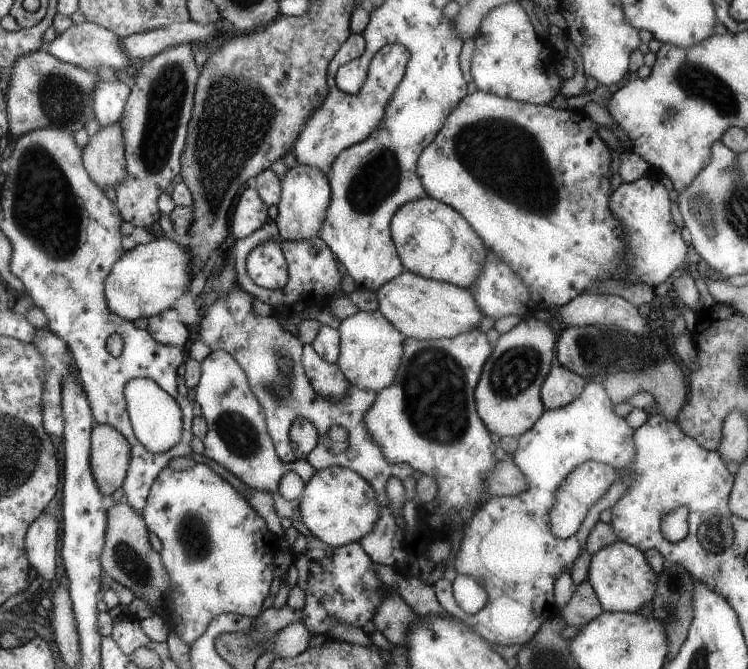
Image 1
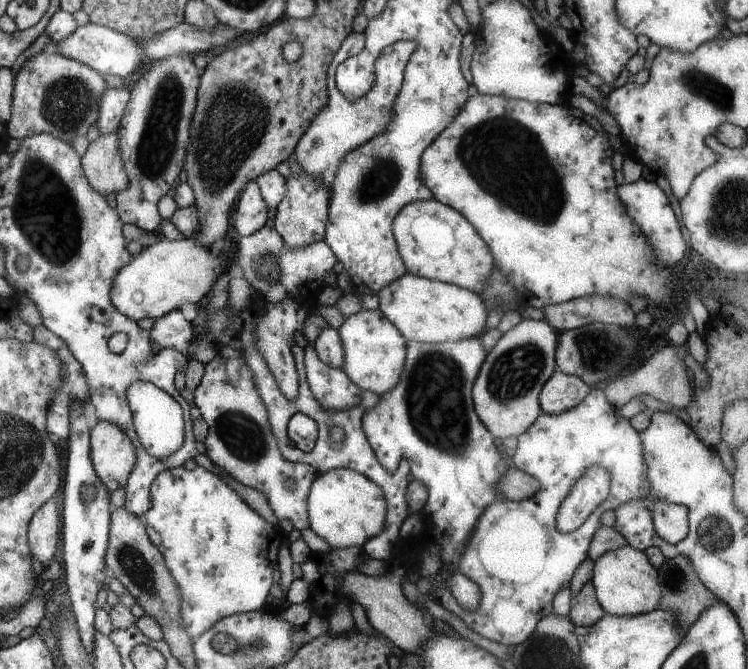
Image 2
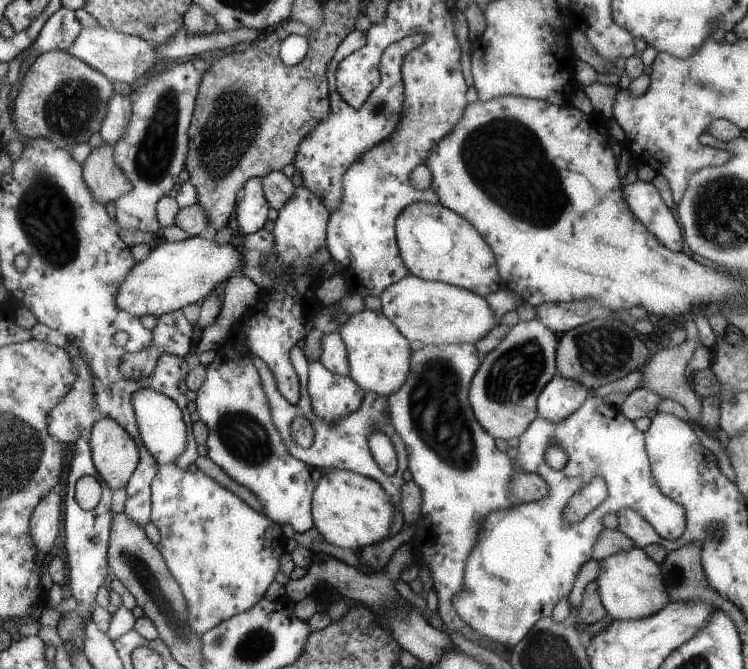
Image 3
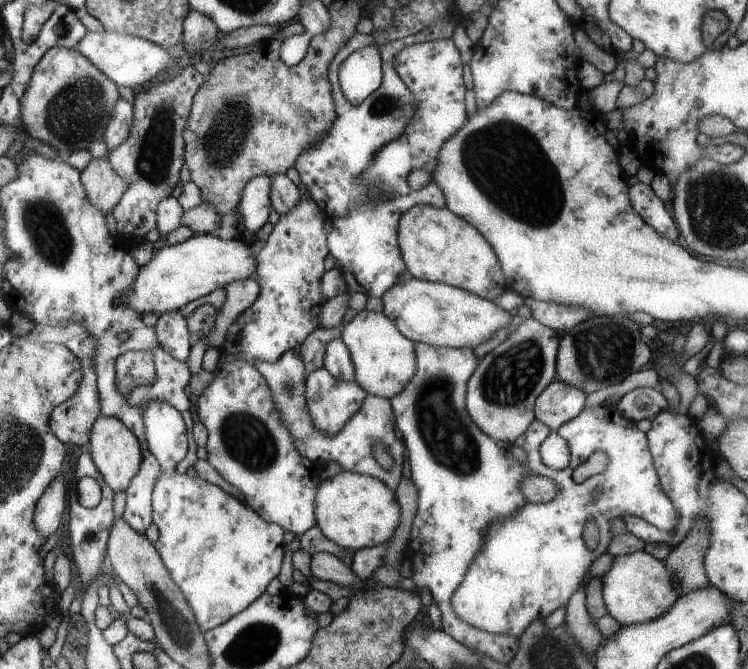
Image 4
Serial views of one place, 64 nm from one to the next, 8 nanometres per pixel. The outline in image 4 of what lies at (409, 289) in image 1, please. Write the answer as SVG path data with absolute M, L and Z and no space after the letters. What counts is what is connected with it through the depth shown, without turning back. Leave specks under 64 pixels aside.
M415 278L403 284L393 284L393 290L385 290L381 302L383 316L393 320L393 324L401 330L401 336L405 336L413 344L421 342L435 348L475 350L479 344L487 342L499 328L509 328L509 322L513 318L509 316L509 312L477 294Z

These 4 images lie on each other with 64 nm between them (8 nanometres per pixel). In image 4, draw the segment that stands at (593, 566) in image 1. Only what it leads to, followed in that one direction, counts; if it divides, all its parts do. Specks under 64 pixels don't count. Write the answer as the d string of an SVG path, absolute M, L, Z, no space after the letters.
M647 552L617 556L611 564L611 570L607 574L601 574L601 578L603 578L603 602L607 608L607 614L615 618L621 624L621 628L647 624L661 618L667 610L673 608L677 598L683 596L679 594L673 574L669 572L669 566Z

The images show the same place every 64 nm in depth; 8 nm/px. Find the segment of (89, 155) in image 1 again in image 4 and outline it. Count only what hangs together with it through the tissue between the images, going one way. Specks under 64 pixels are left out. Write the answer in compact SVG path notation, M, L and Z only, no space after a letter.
M93 158L89 168L83 170L83 184L89 192L91 204L95 204L99 210L105 210L105 214L115 212L117 204L121 198L125 198L125 192L131 186L131 182L117 174L109 158Z

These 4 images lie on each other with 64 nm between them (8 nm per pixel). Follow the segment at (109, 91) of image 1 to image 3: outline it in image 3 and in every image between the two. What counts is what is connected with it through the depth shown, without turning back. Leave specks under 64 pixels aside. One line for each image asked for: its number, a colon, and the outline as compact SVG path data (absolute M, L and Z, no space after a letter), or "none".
2: M125 86L121 90L107 88L105 94L101 96L101 118L97 122L97 128L101 134L109 132L119 132L127 104L131 102L131 90Z
3: M113 94L113 98L109 100L109 114L107 114L107 118L105 118L103 126L101 126L103 140L109 142L111 146L117 146L117 142L127 132L131 114L133 114L133 100L131 100L131 96Z

